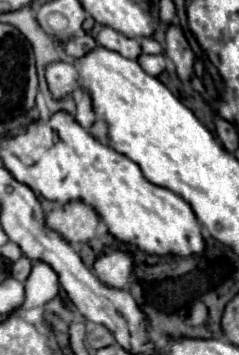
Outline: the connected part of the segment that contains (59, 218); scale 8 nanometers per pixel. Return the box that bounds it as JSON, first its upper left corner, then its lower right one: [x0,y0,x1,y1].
[46,202,98,244]

